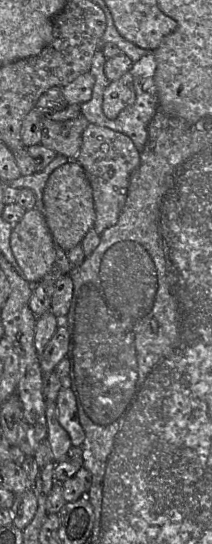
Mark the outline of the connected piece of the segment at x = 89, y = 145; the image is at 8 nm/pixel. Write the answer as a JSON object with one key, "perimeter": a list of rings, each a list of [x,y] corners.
{"perimeter":[[[90,123],[83,132],[76,161],[83,167],[91,184],[96,214],[94,229],[101,235],[119,218],[127,198],[131,174],[140,164],[140,152],[126,134]]]}

